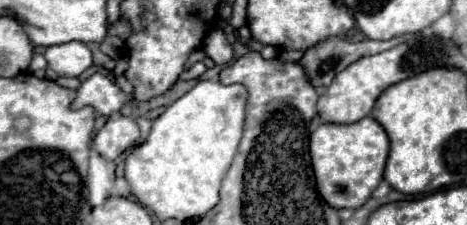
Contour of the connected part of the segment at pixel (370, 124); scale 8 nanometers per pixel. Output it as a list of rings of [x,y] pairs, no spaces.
[[[367,116],[355,124],[321,124],[311,134],[311,162],[317,180],[317,190],[333,208],[361,208],[383,180],[385,162],[389,156],[389,136],[383,126]]]

